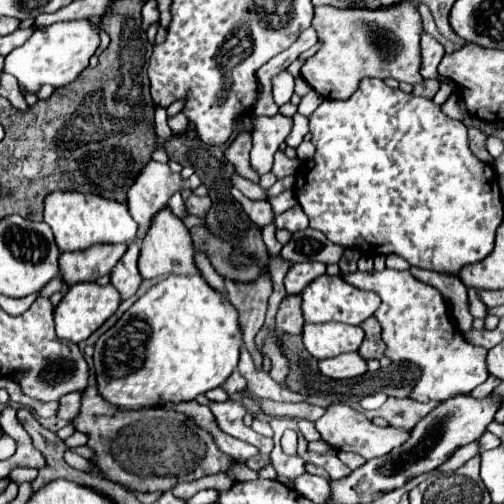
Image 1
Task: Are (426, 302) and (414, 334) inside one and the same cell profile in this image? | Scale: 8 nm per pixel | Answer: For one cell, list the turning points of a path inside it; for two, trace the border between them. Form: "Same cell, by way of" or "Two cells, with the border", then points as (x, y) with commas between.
Same cell, by way of (416, 314)

